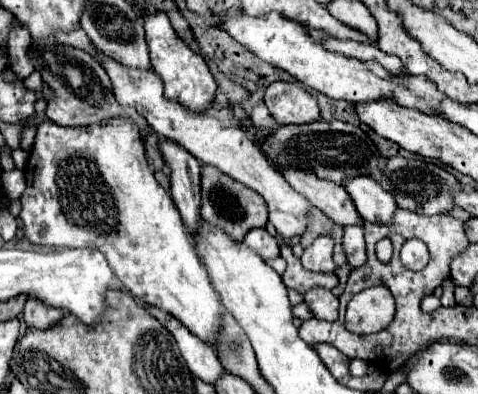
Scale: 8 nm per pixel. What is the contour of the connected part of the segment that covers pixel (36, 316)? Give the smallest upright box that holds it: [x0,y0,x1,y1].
[24,299,62,329]

